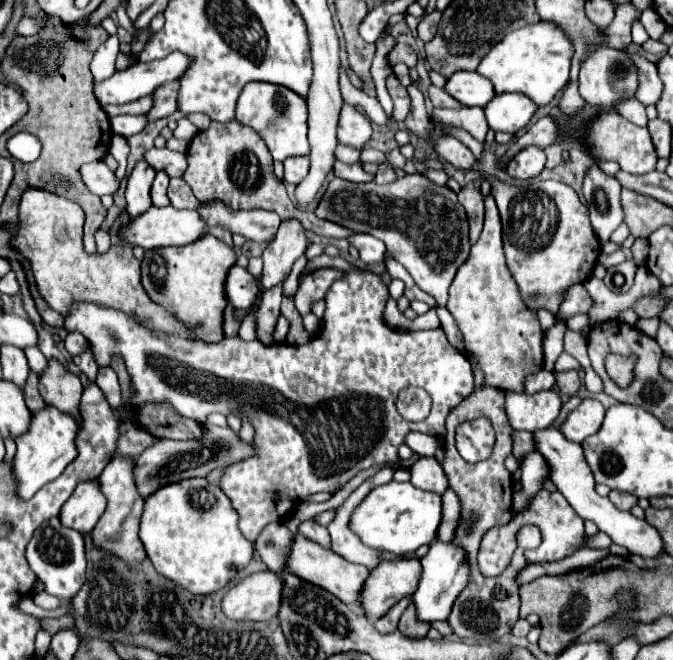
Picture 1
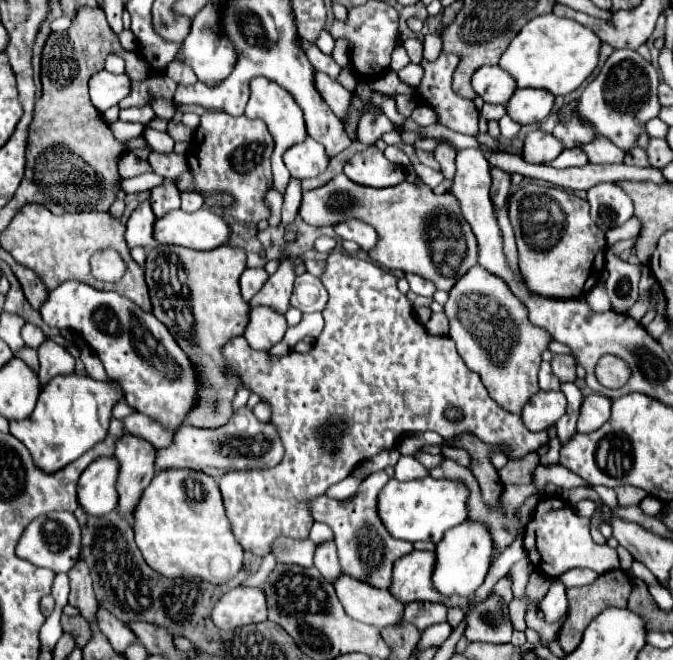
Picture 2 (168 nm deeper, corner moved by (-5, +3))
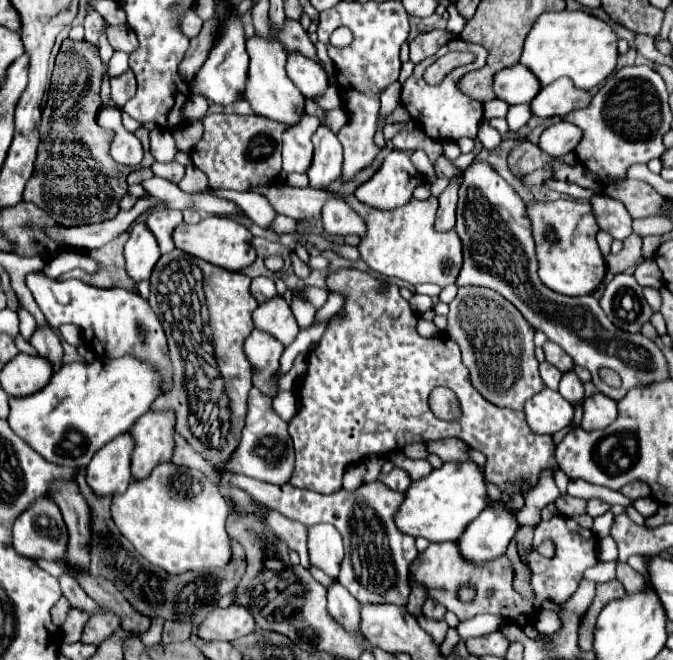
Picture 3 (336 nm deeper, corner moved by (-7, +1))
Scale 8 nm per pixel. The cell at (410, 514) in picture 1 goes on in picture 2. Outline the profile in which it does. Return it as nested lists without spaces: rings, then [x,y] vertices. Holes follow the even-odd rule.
[[[431,476],[411,482],[399,482],[391,478],[379,492],[377,512],[383,526],[393,538],[407,542],[423,540],[437,544],[449,528],[465,522],[465,498],[467,490],[457,482],[435,480]]]

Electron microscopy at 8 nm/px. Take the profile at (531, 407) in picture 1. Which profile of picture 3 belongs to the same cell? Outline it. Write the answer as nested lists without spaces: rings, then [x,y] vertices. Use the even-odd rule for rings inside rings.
[[[545,388],[525,404],[527,424],[535,434],[555,434],[573,420],[573,406],[559,392]]]

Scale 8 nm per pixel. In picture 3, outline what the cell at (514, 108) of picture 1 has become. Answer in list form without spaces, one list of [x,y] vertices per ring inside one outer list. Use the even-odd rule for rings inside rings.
[[[559,78],[549,86],[543,86],[541,92],[531,100],[531,110],[539,118],[563,118],[573,110],[587,108],[593,94],[589,90],[579,90],[569,78]]]

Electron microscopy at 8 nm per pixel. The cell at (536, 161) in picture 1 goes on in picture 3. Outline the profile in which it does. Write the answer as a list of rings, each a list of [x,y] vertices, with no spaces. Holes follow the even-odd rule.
[[[561,120],[557,124],[551,124],[543,134],[541,134],[541,140],[539,140],[539,148],[543,152],[547,152],[549,156],[563,156],[567,152],[573,152],[575,146],[579,144],[581,140],[581,130],[567,122],[567,120]]]

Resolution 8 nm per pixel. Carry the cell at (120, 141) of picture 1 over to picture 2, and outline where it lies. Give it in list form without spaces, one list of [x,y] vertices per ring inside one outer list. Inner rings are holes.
[[[119,120],[117,124],[111,124],[111,132],[119,142],[129,144],[131,140],[135,140],[135,138],[139,138],[143,134],[143,124],[133,124],[133,122],[129,124],[129,122]]]

